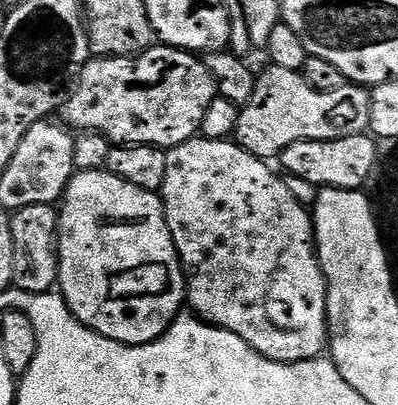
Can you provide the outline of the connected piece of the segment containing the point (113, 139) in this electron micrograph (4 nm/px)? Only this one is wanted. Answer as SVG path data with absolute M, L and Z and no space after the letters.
M154 45L142 55L134 55L128 59L90 58L89 62L80 68L75 86L77 92L70 99L68 96L64 100L59 112L60 118L65 118L64 126L77 133L96 131L114 145L138 143L162 149L177 147L200 132L207 105L211 105L211 101L218 98L217 82L194 52L164 45Z

